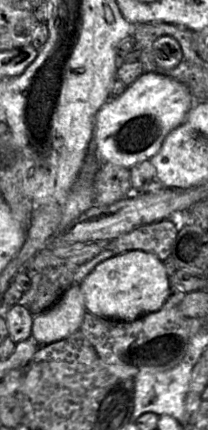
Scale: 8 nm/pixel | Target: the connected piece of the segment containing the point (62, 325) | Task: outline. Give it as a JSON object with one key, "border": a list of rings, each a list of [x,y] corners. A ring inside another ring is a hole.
{"border":[[[73,284],[48,310],[35,315],[32,337],[39,345],[62,340],[80,329],[87,310],[79,284]]]}

